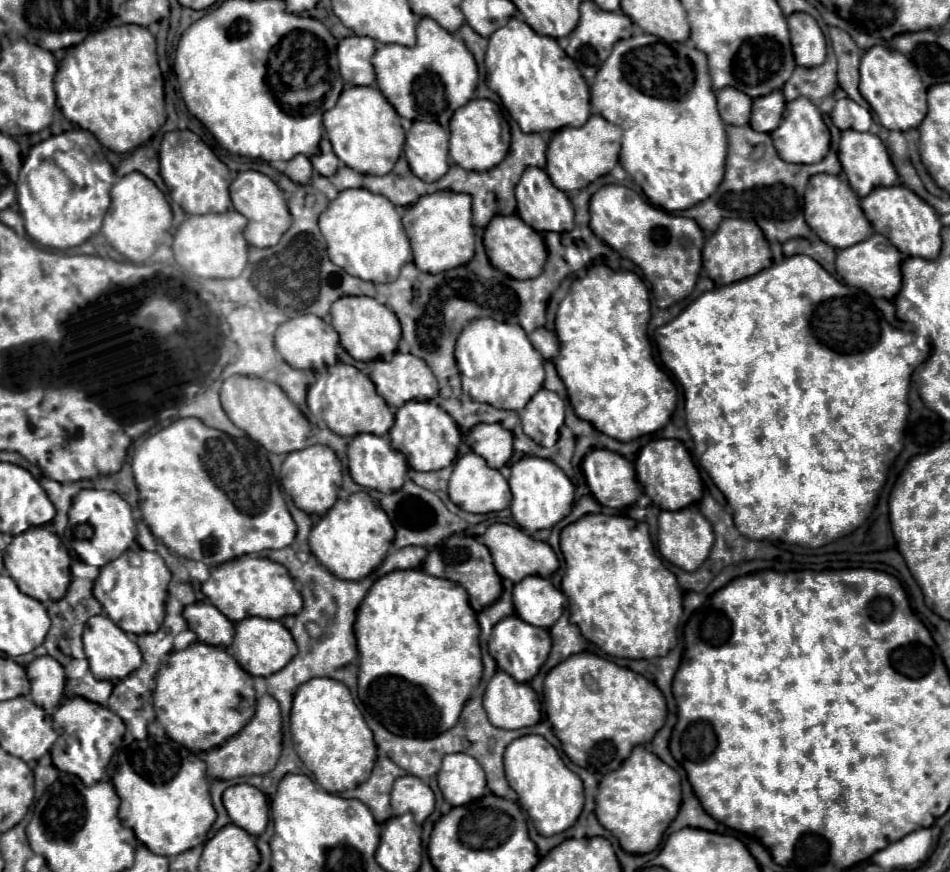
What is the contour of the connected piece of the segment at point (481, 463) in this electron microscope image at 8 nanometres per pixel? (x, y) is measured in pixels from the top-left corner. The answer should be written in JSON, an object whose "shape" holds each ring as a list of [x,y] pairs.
{"shape":[[[469,452],[455,462],[451,482],[449,482],[449,496],[459,508],[463,508],[465,512],[475,512],[475,514],[499,512],[509,508],[511,504],[511,490],[507,480],[501,476],[499,470],[489,468],[487,462],[475,452]]]}

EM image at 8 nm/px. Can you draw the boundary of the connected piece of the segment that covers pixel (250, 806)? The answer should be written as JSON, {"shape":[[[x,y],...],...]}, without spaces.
{"shape":[[[237,784],[223,792],[223,804],[233,824],[253,836],[263,834],[269,822],[267,796],[249,784]]]}

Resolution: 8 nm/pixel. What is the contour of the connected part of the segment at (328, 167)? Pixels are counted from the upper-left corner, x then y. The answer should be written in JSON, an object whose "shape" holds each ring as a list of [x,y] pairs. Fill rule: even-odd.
{"shape":[[[327,138],[321,140],[321,152],[311,156],[311,164],[321,176],[333,176],[335,174],[335,170],[339,166],[339,158],[331,150],[331,142]]]}

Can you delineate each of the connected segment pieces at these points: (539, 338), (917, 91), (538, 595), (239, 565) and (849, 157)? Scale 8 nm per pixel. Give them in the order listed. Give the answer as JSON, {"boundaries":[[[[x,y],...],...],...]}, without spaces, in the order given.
{"boundaries":[[[[537,328],[533,334],[529,334],[531,344],[535,346],[535,350],[539,350],[539,354],[545,360],[553,360],[559,354],[559,340],[555,336],[555,332],[547,330],[547,328]]],[[[873,46],[863,54],[859,72],[861,72],[859,92],[869,102],[873,112],[879,116],[879,122],[887,130],[905,132],[921,124],[921,120],[927,114],[927,100],[925,100],[927,88],[923,86],[915,66],[911,66],[911,60],[907,60],[901,52],[887,50],[885,46]]],[[[527,576],[513,588],[515,612],[533,626],[551,628],[565,610],[565,596],[549,580]]],[[[243,556],[215,566],[211,570],[209,580],[203,582],[203,594],[219,612],[231,618],[231,622],[239,622],[247,616],[279,620],[283,616],[297,614],[303,608],[303,598],[295,588],[287,568],[279,562],[259,556]]],[[[845,130],[839,144],[839,160],[843,166],[843,172],[851,184],[851,188],[863,198],[877,186],[893,186],[897,182],[897,172],[893,168],[893,162],[889,158],[889,152],[885,144],[879,140],[879,136],[871,132],[855,132]]]]}

